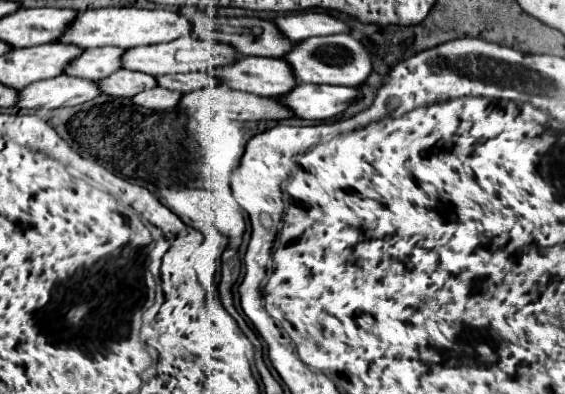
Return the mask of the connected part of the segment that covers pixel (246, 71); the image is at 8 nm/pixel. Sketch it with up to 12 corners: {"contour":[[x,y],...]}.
{"contour":[[239,55],[209,75],[229,89],[279,99],[297,85],[283,59]]}

